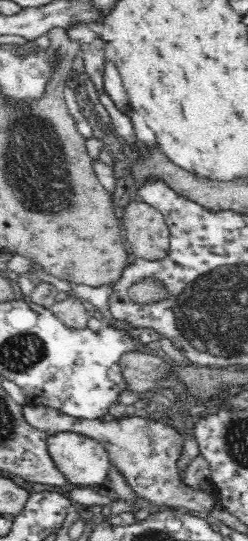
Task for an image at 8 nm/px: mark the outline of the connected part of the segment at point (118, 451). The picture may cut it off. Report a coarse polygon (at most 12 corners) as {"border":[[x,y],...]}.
{"border":[[22,405],[47,434],[98,440],[112,467],[152,510],[209,511],[213,497],[178,469],[187,431],[140,416],[74,419]]}

